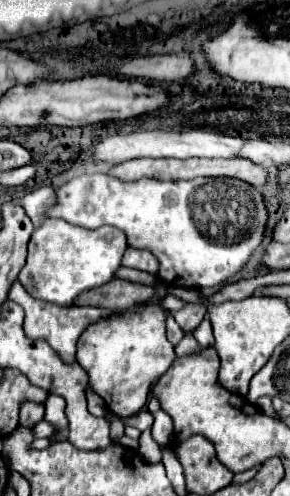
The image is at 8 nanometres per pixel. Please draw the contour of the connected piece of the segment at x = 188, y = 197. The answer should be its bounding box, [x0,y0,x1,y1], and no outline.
[49,174,269,288]

